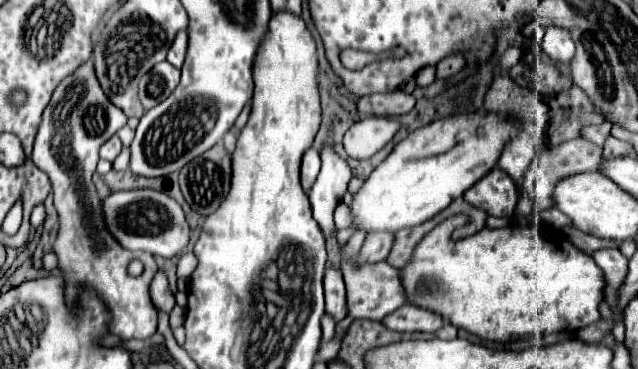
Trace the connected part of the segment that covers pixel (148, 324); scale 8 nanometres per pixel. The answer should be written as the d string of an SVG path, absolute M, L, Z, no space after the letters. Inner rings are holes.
M89 60L77 68L77 72L67 76L65 82L61 82L53 92L53 98L43 112L43 122L39 126L31 160L53 182L55 208L59 212L59 228L53 250L59 256L59 266L63 268L63 276L67 280L67 300L73 302L81 286L95 288L113 314L109 332L121 338L143 340L157 332L157 310L149 298L149 284L157 272L157 264L151 254L125 250L109 234L101 214L101 198L91 180L101 144L117 134L117 130L125 124L127 116L101 92L93 62ZM131 260L143 262L143 274L131 276L127 272Z

